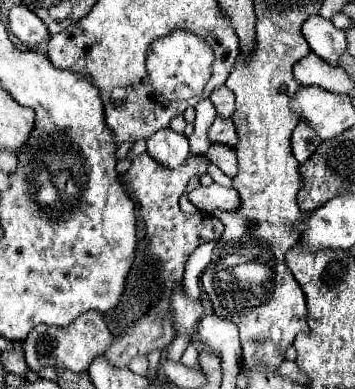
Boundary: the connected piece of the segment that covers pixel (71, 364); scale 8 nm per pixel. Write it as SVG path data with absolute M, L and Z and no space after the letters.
M85 311L81 313L69 327L51 327L51 325L37 325L29 331L27 339L23 341L23 353L31 371L39 371L47 365L61 365L69 371L83 373L91 365L91 361L105 353L113 335L109 333L103 315L99 311Z

